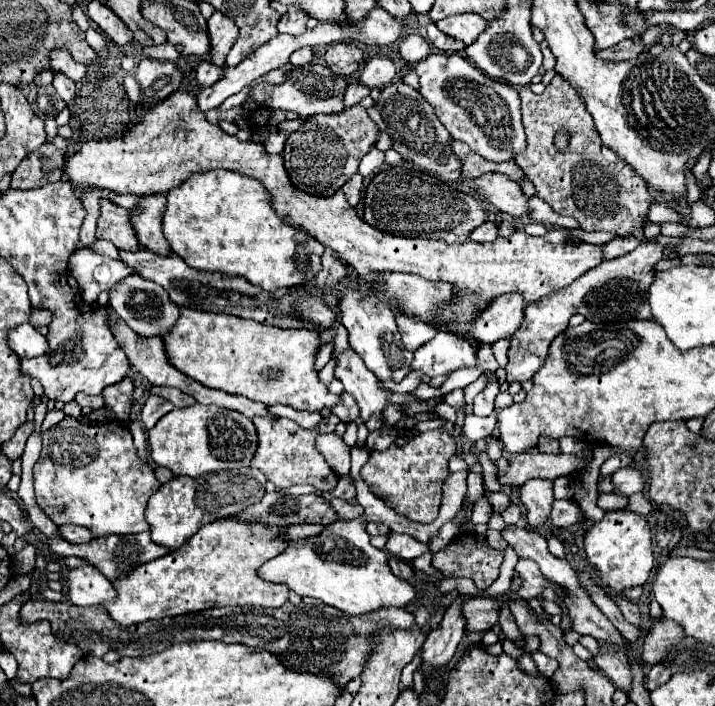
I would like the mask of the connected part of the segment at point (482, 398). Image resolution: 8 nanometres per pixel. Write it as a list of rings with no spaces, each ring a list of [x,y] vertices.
[[[484,371],[484,377],[488,377],[490,383],[474,401],[474,415],[480,415],[480,417],[488,417],[490,413],[494,413],[494,399],[500,393],[500,381],[496,379],[496,373]]]

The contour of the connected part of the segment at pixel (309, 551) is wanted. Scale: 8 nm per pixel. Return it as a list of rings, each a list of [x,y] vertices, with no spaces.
[[[336,521],[318,537],[298,539],[286,551],[266,561],[258,575],[266,581],[286,583],[302,597],[314,597],[344,613],[362,615],[390,607],[406,607],[416,599],[414,583],[400,579],[386,563],[386,553],[370,545],[366,521]]]

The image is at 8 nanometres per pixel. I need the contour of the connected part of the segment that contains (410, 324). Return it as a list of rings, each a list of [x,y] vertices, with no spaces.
[[[404,315],[396,317],[396,325],[402,335],[402,343],[408,351],[420,349],[424,343],[434,339],[438,333],[436,329],[428,329],[428,323],[418,323],[412,317],[404,317]]]

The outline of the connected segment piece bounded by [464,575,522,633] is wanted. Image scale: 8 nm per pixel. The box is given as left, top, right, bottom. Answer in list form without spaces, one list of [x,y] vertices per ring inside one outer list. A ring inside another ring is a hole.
[[[512,577],[510,589],[504,595],[498,597],[472,597],[466,601],[464,617],[466,617],[466,629],[468,631],[490,631],[494,625],[498,625],[500,607],[502,603],[518,599],[518,589],[522,587],[522,577]]]

